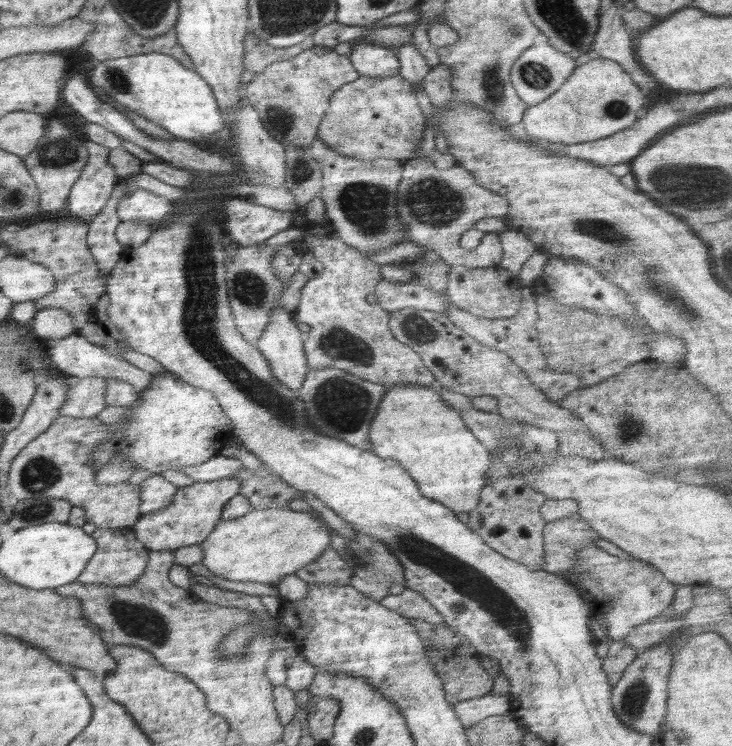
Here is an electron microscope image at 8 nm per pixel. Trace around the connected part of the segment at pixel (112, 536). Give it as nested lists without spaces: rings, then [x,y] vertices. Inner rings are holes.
[[[133,527],[103,529],[92,533],[96,541],[96,552],[88,560],[87,568],[75,581],[82,584],[102,583],[104,585],[130,585],[143,573],[148,561],[149,550],[136,539]]]

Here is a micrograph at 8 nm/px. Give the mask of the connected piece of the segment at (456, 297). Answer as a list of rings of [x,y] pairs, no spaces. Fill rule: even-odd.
[[[451,265],[448,271],[446,291],[449,300],[458,308],[480,318],[505,319],[514,316],[520,309],[521,289],[518,275],[505,271],[500,266],[470,268],[466,265]]]

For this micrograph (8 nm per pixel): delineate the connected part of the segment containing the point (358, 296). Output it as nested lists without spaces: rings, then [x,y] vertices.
[[[325,215],[315,221],[299,220],[294,225],[306,231],[306,235],[301,241],[294,241],[293,244],[301,247],[305,254],[311,254],[324,264],[323,272],[317,278],[308,280],[302,287],[300,304],[292,314],[298,323],[304,322],[310,326],[310,331],[304,336],[303,341],[309,368],[311,370],[338,368],[355,377],[387,386],[390,384],[412,384],[412,386],[434,384],[436,378],[426,368],[420,355],[394,338],[389,327],[391,312],[380,307],[378,303],[370,304],[366,301],[366,296],[372,294],[378,282],[383,280],[380,273],[381,265],[370,261],[369,253],[362,253],[338,238],[334,233],[334,227],[330,226]]]

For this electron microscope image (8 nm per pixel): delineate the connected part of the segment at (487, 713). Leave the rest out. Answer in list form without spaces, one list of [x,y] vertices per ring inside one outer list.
[[[506,694],[484,695],[478,698],[463,700],[452,706],[458,720],[465,730],[483,721],[485,718],[496,715],[508,715],[510,713],[511,700]]]

